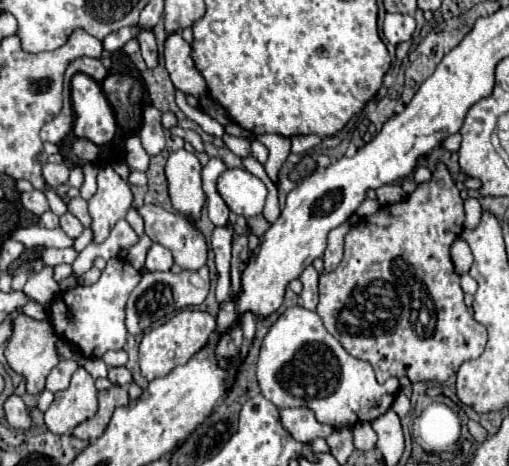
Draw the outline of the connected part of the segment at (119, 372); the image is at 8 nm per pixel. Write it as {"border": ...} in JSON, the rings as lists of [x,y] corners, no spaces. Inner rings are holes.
{"border":[[[109,367],[109,375],[111,383],[117,383],[117,385],[123,385],[127,387],[133,379],[131,379],[131,373],[125,369],[125,367]]]}

